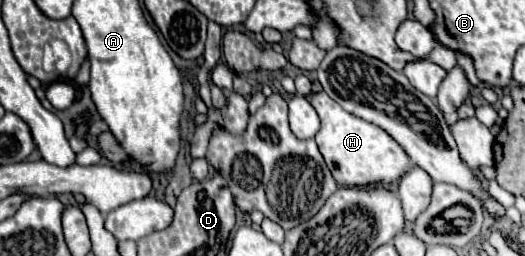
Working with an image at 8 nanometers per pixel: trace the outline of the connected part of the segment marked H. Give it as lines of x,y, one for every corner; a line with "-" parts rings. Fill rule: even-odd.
326,92
312,94
310,102
314,104
322,120
322,128
316,136
316,144
338,186
350,188
350,186
368,186
368,184
394,184
406,172
410,172
412,168
410,156
382,128
346,112

